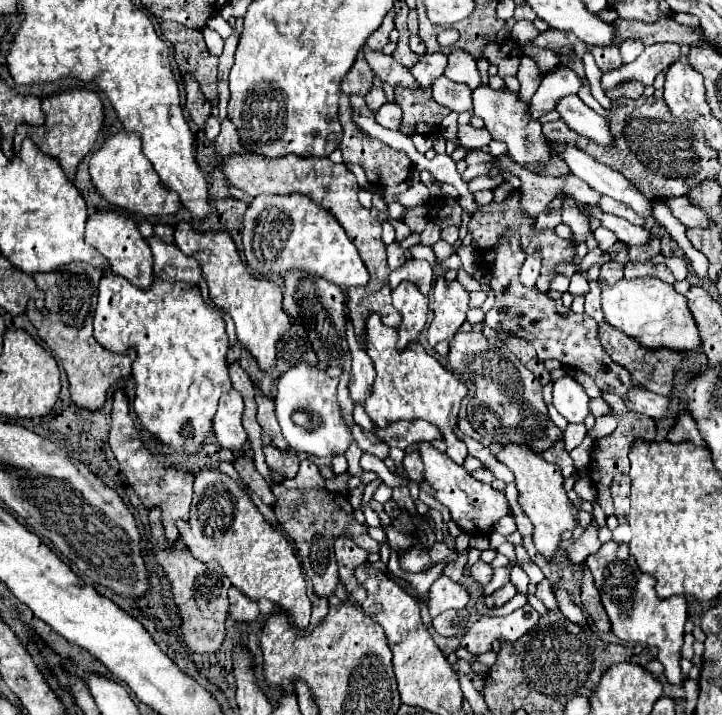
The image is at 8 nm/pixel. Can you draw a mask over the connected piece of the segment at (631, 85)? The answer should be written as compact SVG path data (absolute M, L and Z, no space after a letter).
M630 80L630 82L624 82L624 84L618 84L616 88L608 90L606 96L610 100L618 100L618 98L640 98L644 92L644 84L638 82L638 80Z

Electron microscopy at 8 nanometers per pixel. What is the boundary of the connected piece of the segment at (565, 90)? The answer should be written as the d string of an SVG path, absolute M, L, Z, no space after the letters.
M558 68L556 72L548 72L542 78L540 88L536 90L536 94L530 100L528 116L532 120L538 120L540 116L554 110L556 102L562 96L578 94L578 90L580 90L580 78L570 68Z

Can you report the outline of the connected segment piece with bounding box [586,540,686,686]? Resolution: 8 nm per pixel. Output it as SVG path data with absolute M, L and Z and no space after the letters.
M614 540L602 544L596 554L590 554L586 558L586 564L592 570L602 606L610 618L612 634L624 642L642 642L648 646L656 646L658 658L664 666L666 680L674 686L682 686L684 678L680 670L680 658L682 658L680 650L682 650L684 624L686 624L686 598L670 596L666 600L660 600L654 590L656 578L644 574L640 568L632 564L626 544L616 544Z

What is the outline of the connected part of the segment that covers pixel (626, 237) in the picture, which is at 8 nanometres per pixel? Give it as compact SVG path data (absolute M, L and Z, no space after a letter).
M588 206L588 208L584 210L584 214L586 214L586 212L590 212L592 216L596 216L602 226L610 228L610 230L618 236L618 240L622 240L622 242L628 244L628 246L644 246L644 244L648 244L650 238L652 238L650 232L646 232L646 230L640 228L640 226L630 224L630 222L624 220L624 218L618 218L618 216L614 216L614 214L606 214L606 212L598 214L598 206Z

